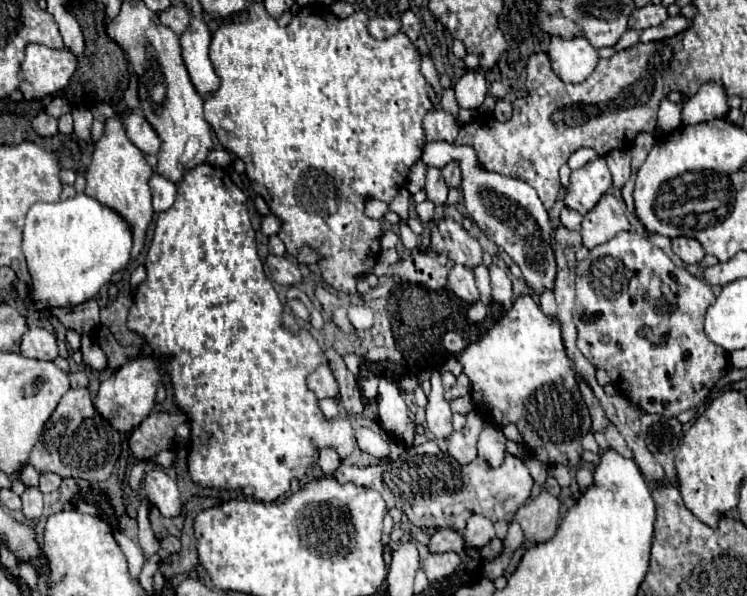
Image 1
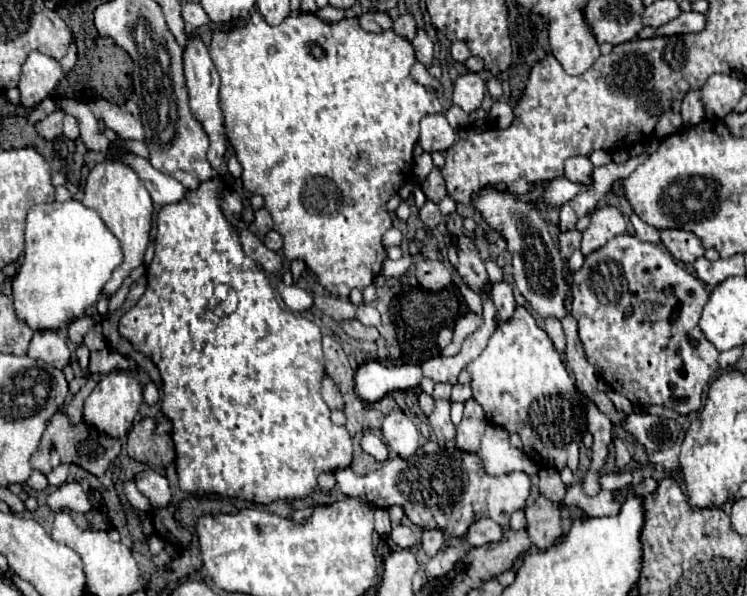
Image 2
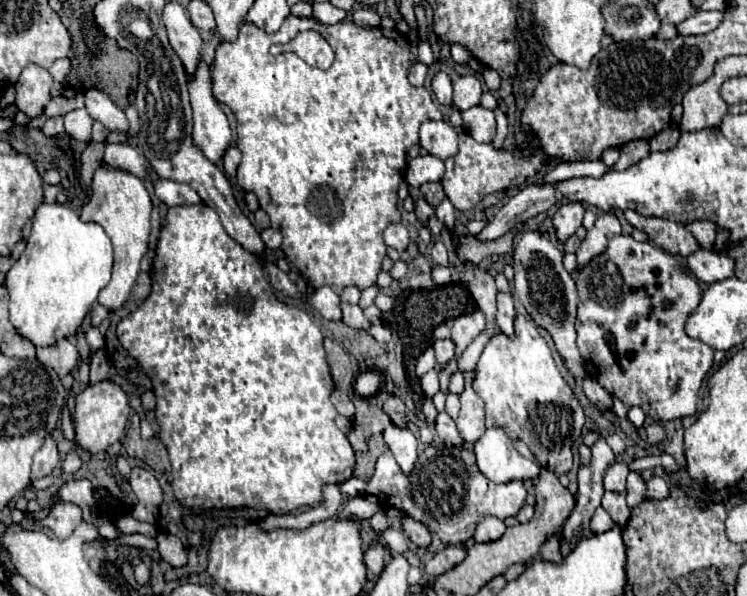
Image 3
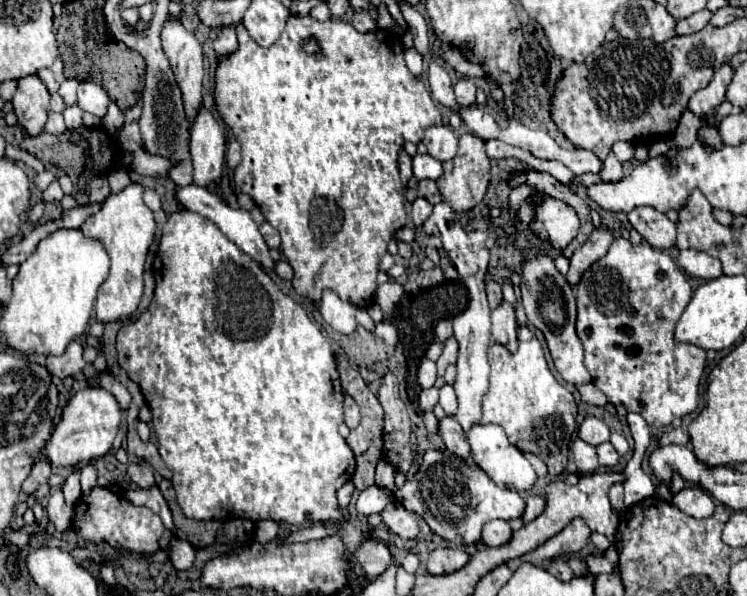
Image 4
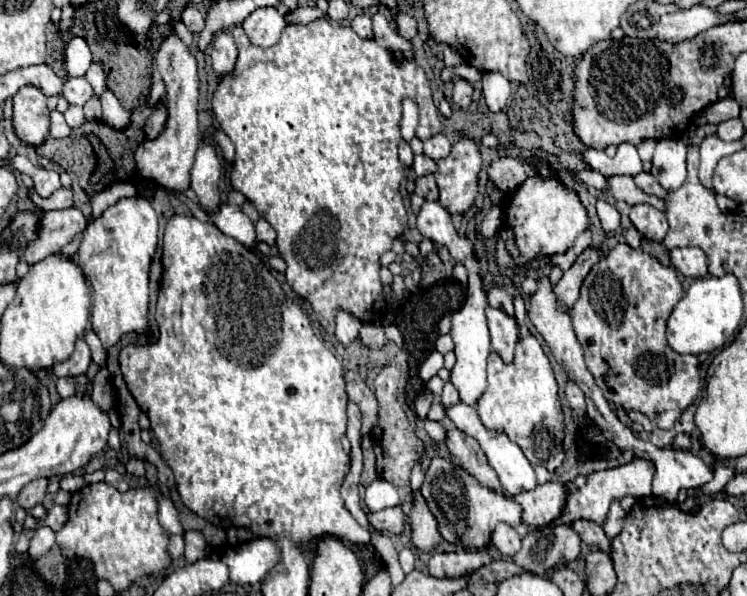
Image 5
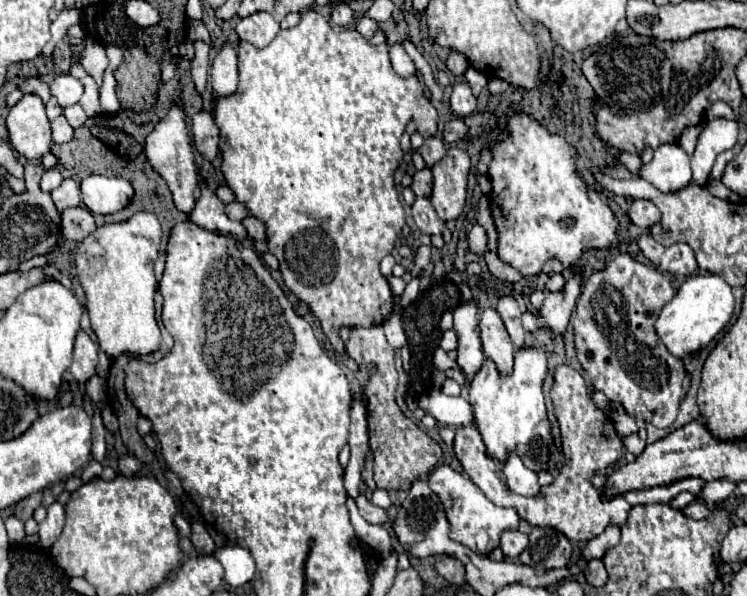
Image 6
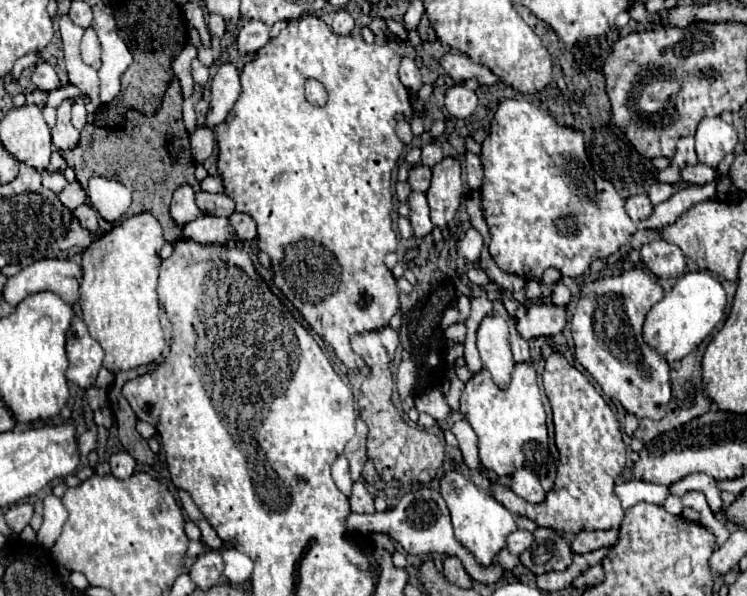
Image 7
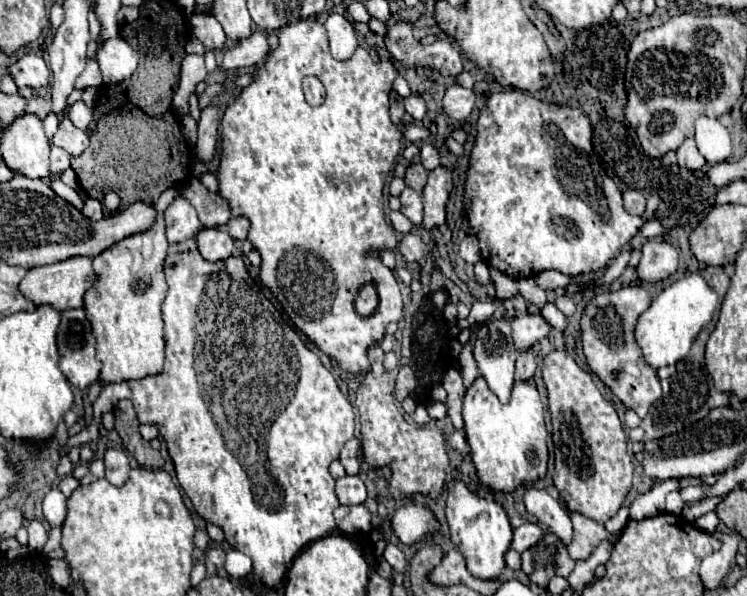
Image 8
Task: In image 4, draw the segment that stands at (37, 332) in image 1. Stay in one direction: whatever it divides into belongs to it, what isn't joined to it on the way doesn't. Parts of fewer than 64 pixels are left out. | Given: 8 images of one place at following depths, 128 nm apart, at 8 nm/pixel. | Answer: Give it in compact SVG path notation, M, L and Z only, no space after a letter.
M70 342L66 352L62 356L46 356L46 368L58 376L60 380L66 376L74 376L82 372L84 368L84 358L82 358L82 344L80 342Z

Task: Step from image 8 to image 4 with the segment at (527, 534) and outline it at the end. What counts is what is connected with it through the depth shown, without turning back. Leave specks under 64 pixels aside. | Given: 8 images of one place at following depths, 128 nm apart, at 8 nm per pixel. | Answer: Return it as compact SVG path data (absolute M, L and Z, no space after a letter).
M490 520L482 528L482 542L486 546L502 546L510 540L512 530L506 520Z

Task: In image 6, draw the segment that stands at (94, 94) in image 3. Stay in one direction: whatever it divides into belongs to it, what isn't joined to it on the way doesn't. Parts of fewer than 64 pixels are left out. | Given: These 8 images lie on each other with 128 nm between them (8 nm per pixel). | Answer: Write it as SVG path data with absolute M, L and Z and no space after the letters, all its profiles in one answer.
M58 74L58 76L54 76L52 82L50 82L50 88L52 88L52 94L58 98L58 104L62 108L78 104L82 94L84 94L82 82L78 78L70 76L70 74Z

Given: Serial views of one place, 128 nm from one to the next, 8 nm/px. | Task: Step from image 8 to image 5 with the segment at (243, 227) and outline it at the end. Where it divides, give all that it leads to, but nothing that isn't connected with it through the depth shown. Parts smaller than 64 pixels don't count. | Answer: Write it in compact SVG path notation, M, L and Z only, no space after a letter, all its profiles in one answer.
M260 218L256 224L256 234L258 234L258 240L262 240L262 242L266 242L268 246L274 246L274 242L276 242L276 232L274 232L274 228L264 220L264 218Z

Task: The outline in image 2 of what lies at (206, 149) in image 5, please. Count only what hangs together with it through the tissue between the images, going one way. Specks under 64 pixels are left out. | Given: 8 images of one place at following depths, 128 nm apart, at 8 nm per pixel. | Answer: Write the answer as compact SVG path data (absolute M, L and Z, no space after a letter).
M190 36L188 44L184 48L184 74L186 74L186 86L190 94L190 108L194 116L202 122L206 134L210 136L210 150L208 150L208 162L212 168L220 168L226 152L226 136L224 136L224 126L222 126L222 110L218 106L218 88L220 88L220 76L212 64L212 58L208 54L208 48L198 36Z

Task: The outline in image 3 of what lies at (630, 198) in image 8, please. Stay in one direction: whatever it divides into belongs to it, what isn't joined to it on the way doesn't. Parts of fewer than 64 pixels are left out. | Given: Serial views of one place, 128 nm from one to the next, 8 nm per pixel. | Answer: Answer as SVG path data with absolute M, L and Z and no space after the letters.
M626 210L624 216L634 228L644 230L654 244L658 244L660 248L664 248L670 254L680 254L686 258L700 248L694 234L688 232L682 224L676 224L676 222L664 220L664 218L644 218L644 216L636 214L634 210Z

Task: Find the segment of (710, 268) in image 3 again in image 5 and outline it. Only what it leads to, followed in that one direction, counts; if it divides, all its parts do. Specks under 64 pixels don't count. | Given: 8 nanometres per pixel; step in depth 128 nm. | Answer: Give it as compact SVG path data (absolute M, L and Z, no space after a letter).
M674 248L670 250L672 266L684 276L704 278L708 276L708 258L700 248Z

